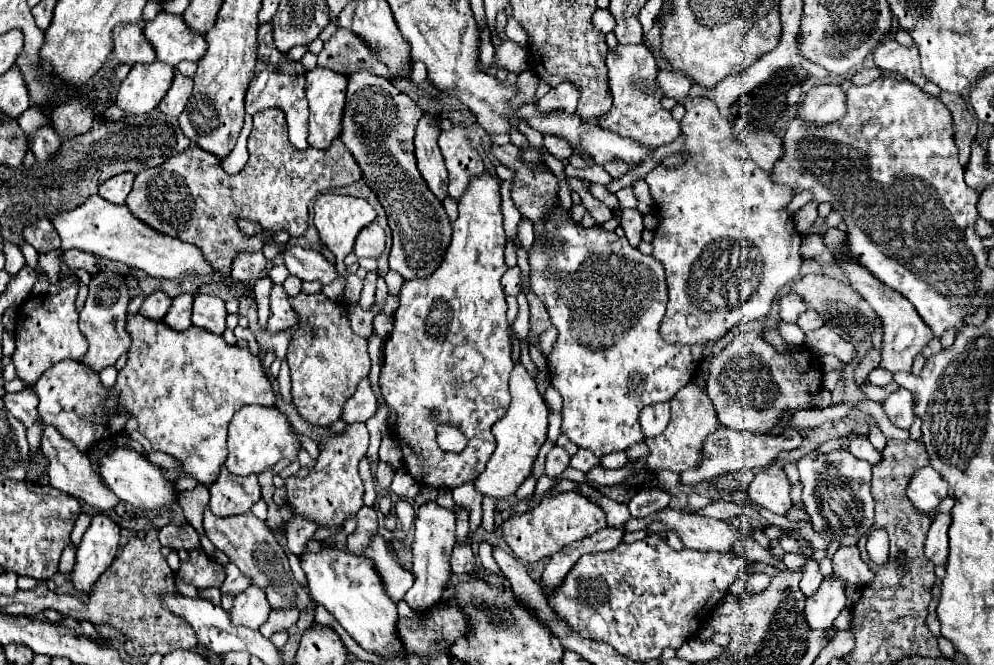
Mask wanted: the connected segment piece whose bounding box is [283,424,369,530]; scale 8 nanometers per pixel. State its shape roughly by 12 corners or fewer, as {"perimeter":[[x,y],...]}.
{"perimeter":[[351,424],[319,442],[287,502],[317,528],[341,528],[363,506],[357,472],[369,430]]}

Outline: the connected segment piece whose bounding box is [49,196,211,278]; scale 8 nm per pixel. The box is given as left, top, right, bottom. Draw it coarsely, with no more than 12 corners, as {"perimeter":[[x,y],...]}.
{"perimeter":[[89,196],[57,212],[77,248],[155,278],[211,276],[193,244]]}

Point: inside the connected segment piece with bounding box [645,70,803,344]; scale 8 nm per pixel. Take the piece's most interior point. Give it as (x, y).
(727, 243)

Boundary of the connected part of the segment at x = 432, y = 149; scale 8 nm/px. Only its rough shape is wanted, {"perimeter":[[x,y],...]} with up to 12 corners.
{"perimeter":[[431,116],[419,120],[415,160],[427,188],[443,202],[449,178]]}

